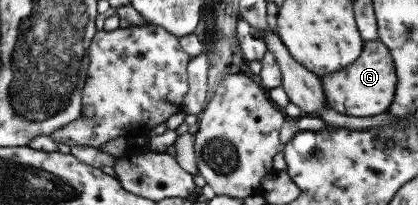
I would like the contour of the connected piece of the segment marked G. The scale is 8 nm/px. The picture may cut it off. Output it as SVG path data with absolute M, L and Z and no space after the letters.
M377 40L364 41L361 56L351 64L321 77L321 86L327 107L345 116L375 116L386 112L393 100L397 76L392 58L384 45Z

